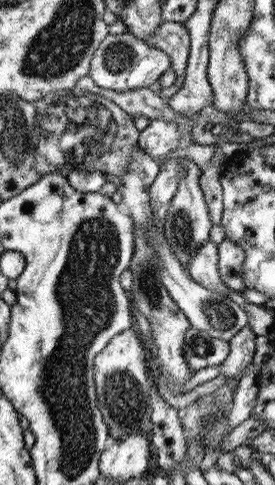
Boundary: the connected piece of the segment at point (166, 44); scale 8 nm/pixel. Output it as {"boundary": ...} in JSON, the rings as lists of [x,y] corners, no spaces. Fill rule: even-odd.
{"boundary":[[[164,21],[151,35],[151,44],[170,57],[176,76],[184,76],[189,51],[189,34],[183,24]]]}

